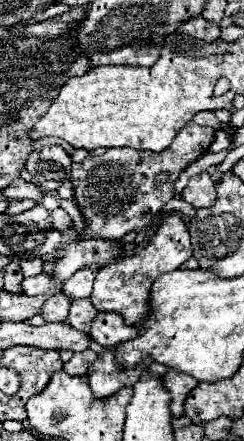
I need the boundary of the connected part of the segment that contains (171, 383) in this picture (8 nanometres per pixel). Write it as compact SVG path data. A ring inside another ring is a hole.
M167 371L163 375L163 385L165 389L173 395L173 403L171 403L171 411L173 417L181 417L183 415L183 403L187 399L187 395L197 387L197 379L191 379L189 375L181 373L181 371Z

